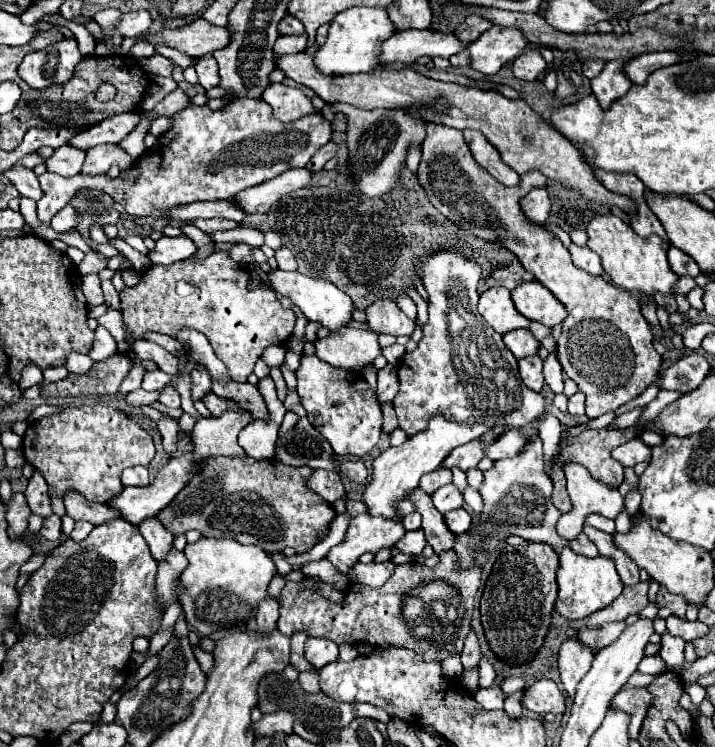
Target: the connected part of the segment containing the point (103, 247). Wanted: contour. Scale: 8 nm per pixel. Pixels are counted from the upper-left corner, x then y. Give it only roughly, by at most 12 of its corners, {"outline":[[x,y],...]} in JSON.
{"outline":[[90,240],[89,246],[107,258],[117,256],[126,259],[109,244]]}

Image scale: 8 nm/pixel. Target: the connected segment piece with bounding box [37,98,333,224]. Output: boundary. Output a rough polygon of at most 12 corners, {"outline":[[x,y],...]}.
{"outline":[[263,100],[187,106],[115,180],[37,176],[37,218],[81,188],[131,216],[227,200],[329,142],[311,112],[291,124]]}

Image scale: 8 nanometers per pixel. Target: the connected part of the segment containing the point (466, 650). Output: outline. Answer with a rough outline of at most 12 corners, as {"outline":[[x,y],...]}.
{"outline":[[471,628],[465,638],[461,662],[465,670],[477,668],[481,650]]}

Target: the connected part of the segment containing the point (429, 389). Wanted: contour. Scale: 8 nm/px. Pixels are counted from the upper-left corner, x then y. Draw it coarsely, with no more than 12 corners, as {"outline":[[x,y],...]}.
{"outline":[[421,258],[423,340],[393,400],[429,414],[521,428],[545,400],[477,312],[481,268]]}

